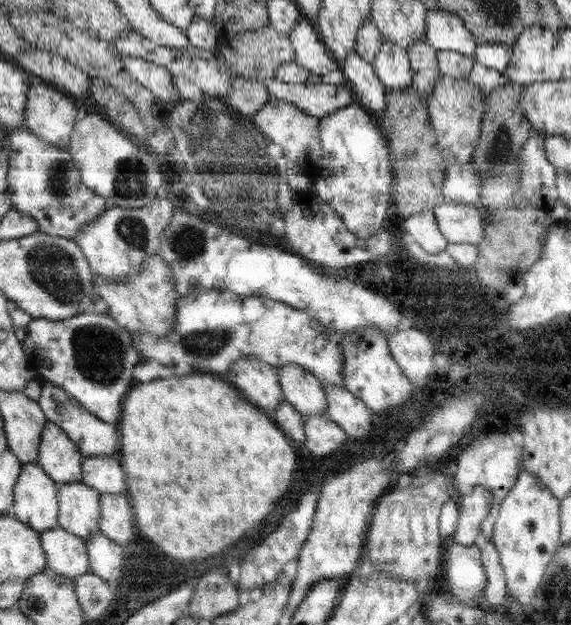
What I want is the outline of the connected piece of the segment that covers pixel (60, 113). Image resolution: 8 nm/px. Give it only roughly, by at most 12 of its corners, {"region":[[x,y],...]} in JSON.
{"region":[[42,81],[30,86],[24,123],[65,149],[80,103]]}

